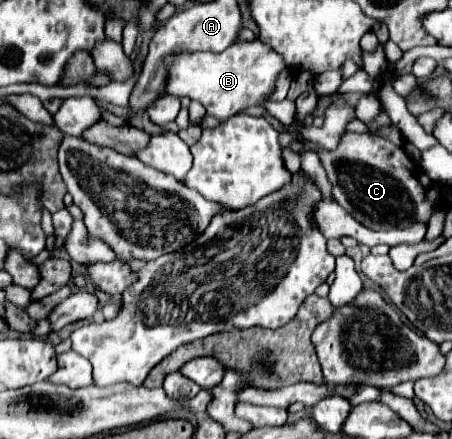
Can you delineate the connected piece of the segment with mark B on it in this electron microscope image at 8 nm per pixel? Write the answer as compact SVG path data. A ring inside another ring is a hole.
M237 41L235 45L227 47L221 53L183 53L183 55L171 57L171 59L167 59L167 67L169 67L167 93L201 101L207 109L207 115L213 115L215 119L225 123L229 117L237 115L239 111L269 101L271 93L275 91L277 77L287 65L285 65L283 57L263 41Z

